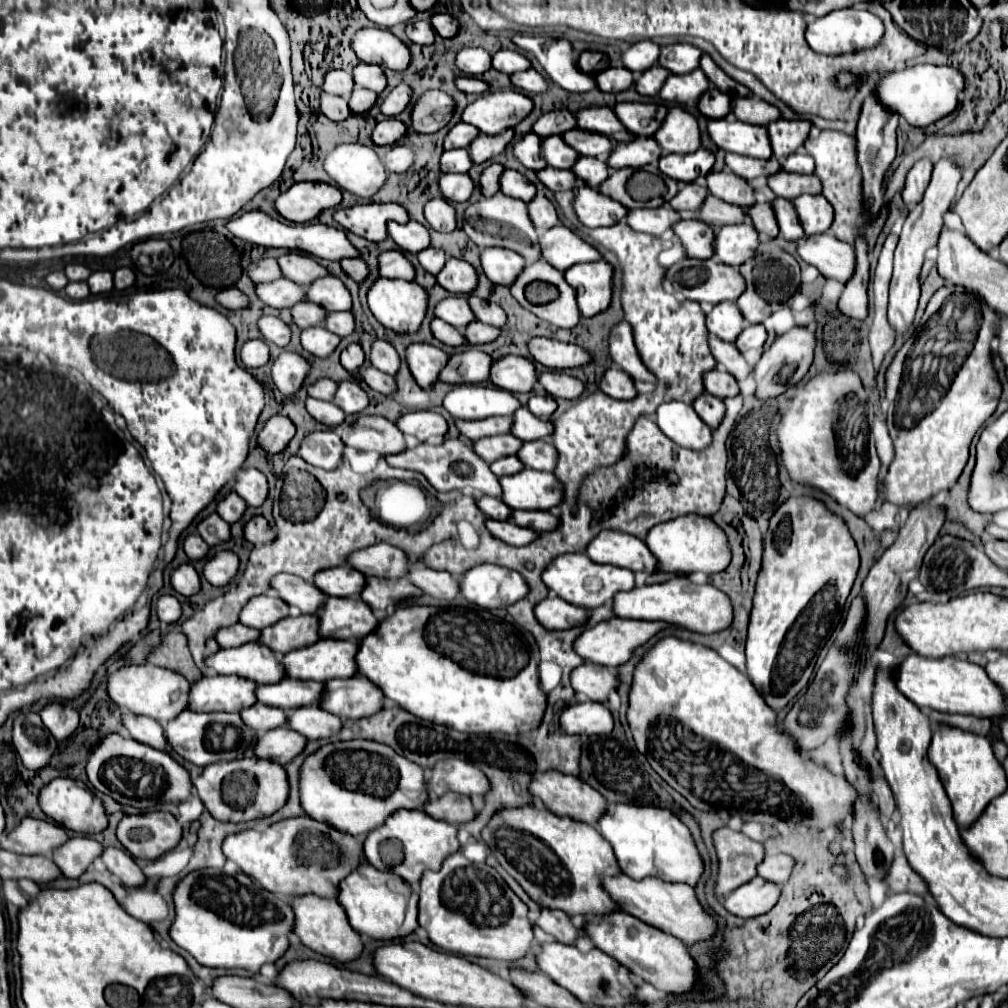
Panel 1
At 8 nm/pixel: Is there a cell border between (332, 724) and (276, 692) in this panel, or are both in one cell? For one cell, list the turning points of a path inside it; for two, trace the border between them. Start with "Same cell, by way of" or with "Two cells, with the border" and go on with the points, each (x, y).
Two cells, with the border (286, 712), (288, 712), (288, 710), (297, 709), (297, 707), (304, 707), (305, 705), (310, 705), (311, 703), (320, 704)

